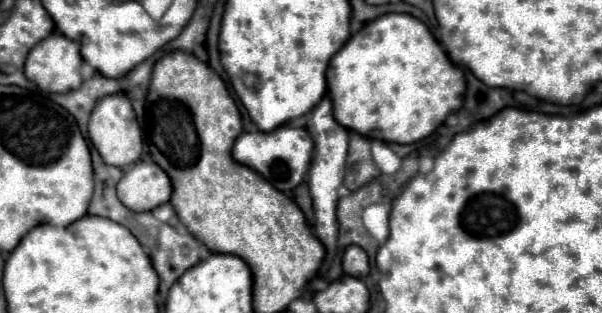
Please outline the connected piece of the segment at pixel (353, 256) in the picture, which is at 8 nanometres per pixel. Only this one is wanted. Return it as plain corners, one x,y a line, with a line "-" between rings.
349,246
343,254
343,272
355,278
365,278
369,274
369,262
367,262
367,254
363,248
357,246

